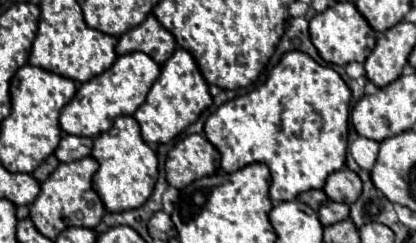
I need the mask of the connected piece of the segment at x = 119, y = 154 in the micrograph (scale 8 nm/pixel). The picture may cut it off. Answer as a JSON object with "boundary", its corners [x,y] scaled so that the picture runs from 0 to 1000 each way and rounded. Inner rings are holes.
{"boundary":[[[281,481],[267,531],[228,564],[219,646],[238,671],[238,695],[224,720],[224,778],[243,811],[257,868],[286,877],[305,860],[329,860],[358,819],[382,720],[382,671],[373,621],[339,572],[334,506],[325,498],[325,481]]]}

